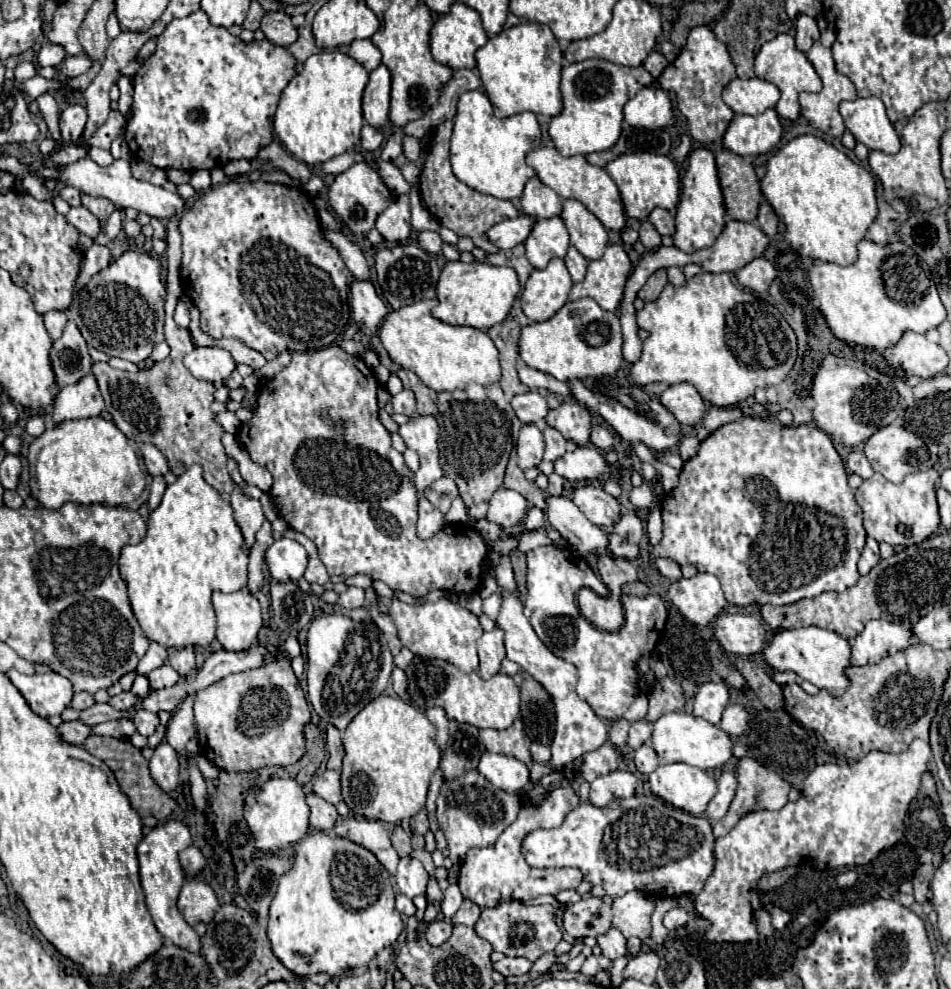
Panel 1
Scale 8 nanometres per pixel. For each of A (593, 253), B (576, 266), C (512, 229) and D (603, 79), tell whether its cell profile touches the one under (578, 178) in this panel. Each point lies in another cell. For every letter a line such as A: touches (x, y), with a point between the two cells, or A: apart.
A: touches (588, 211)
B: apart
C: apart
D: touches (568, 156)

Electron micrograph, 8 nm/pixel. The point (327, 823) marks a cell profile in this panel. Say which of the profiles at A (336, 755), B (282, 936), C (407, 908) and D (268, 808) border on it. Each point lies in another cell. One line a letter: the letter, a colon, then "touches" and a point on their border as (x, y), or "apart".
A: apart
B: touches (321, 830)
C: apart
D: touches (309, 812)

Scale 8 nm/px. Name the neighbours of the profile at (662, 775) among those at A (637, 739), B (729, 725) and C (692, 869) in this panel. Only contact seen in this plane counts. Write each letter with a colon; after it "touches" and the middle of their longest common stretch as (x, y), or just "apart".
A: apart
B: apart
C: touches (674, 805)

